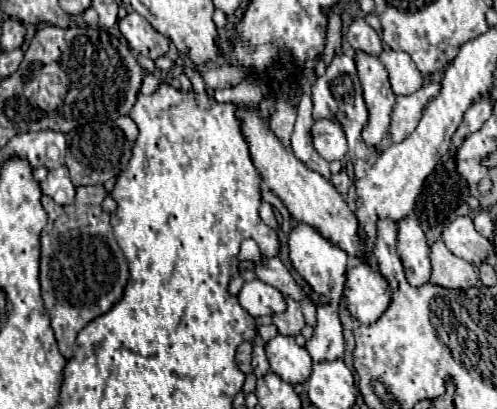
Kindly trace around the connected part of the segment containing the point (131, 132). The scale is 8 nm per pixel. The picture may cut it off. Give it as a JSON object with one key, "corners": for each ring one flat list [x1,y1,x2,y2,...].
{"corners":[[118,118,118,126,124,130,128,142,134,144,134,142,136,142,136,136,138,136,138,128,136,128,136,124,132,122,132,118]]}

